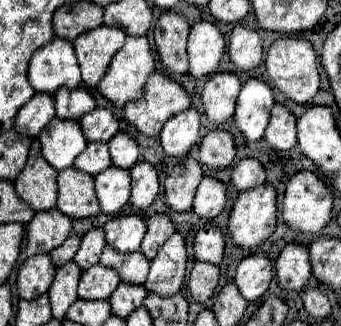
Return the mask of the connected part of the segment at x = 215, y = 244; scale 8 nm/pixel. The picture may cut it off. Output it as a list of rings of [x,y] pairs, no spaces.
[[[206,223],[194,239],[194,257],[198,261],[220,263],[224,255],[224,233],[220,227]]]

